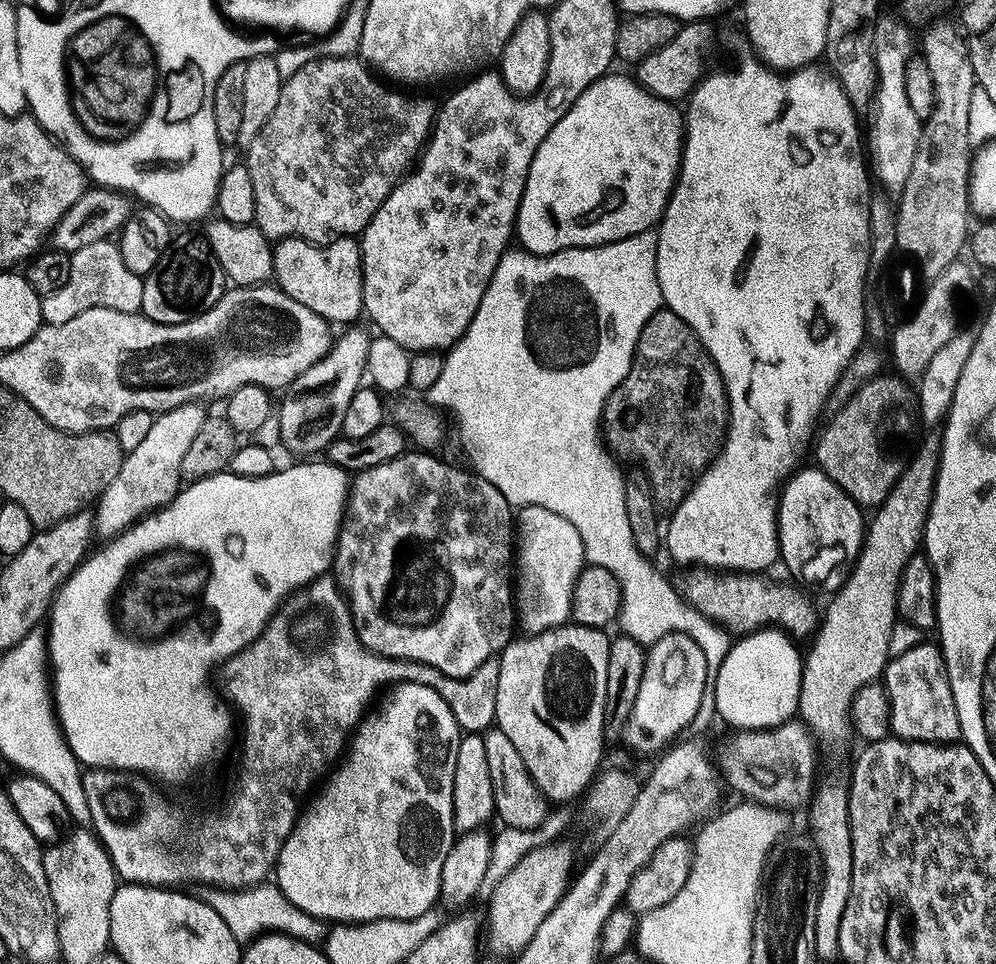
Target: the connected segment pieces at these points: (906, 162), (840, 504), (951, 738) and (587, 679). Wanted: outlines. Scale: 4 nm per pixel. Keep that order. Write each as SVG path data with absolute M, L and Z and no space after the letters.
M881 15L875 23L873 42L876 58L876 90L872 97L872 125L867 126L870 132L866 150L870 155L873 175L882 187L892 194L899 194L906 186L906 178L910 178L910 166L914 166L914 154L918 150L922 122L906 94L906 70L914 56L913 29L905 24L899 15Z
M802 468L793 471L778 496L779 559L782 564L784 560L793 581L801 580L796 582L831 594L842 587L856 563L864 543L866 516L860 505L854 503L822 469Z
M925 642L906 650L906 654L891 657L884 667L882 683L889 700L888 726L895 739L931 744L951 744L961 739L944 653L935 643Z
M569 622L521 637L513 639L499 653L494 724L514 742L529 778L545 799L572 802L568 800L579 797L602 768L610 636L607 631Z

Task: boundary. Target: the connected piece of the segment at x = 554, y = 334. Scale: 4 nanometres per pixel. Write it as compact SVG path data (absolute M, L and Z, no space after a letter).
M649 230L642 234L634 234L630 238L618 242L599 244L597 248L567 248L549 256L536 256L533 252L523 250L505 252L490 278L490 286L486 286L486 294L482 294L482 302L478 306L470 326L444 356L442 374L438 374L438 382L434 382L434 386L428 388L426 400L433 408L443 410L449 417L452 415L456 419L456 432L460 435L460 444L464 447L465 454L468 455L469 462L467 461L467 463L471 465L477 476L490 481L509 502L515 502L520 506L533 504L534 506L542 506L546 510L554 510L554 514L562 514L562 518L566 518L566 522L575 526L584 543L584 555L587 563L602 566L606 570L610 570L610 574L614 574L614 578L618 578L620 583L618 625L620 624L619 631L623 635L634 638L634 642L639 644L651 646L654 642L658 642L658 638L662 638L666 634L684 632L700 647L700 653L706 658L709 673L714 674L722 666L728 651L732 649L733 637L721 625L706 619L701 612L689 607L682 599L679 591L673 586L673 583L671 586L664 577L656 573L654 566L656 564L638 552L638 548L634 544L634 537L630 532L628 518L626 518L626 504L624 502L626 480L624 476L620 477L619 470L615 468L617 465L614 463L613 457L609 455L602 443L604 403L608 401L608 395L622 382L622 378L626 378L626 374L631 368L636 344L642 334L642 328L646 326L647 320L662 308L658 274L656 273L657 250L658 238L656 232Z

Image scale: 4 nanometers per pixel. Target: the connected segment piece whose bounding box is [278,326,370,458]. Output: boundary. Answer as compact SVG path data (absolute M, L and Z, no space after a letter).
M352 326L335 337L334 343L320 361L310 370L306 370L293 384L289 384L283 393L284 401L279 401L280 444L290 451L297 452L297 457L308 458L311 452L323 453L328 444L341 435L342 414L350 398L362 386L368 367L369 333Z

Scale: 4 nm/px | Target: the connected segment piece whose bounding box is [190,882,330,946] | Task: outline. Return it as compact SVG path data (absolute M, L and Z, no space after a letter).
M274 882L256 884L255 887L247 889L222 889L198 884L193 885L190 892L199 901L206 902L212 910L217 911L222 922L229 927L230 934L241 944L251 943L258 936L269 932L283 932L296 940L317 946L328 937L329 923L294 906Z

